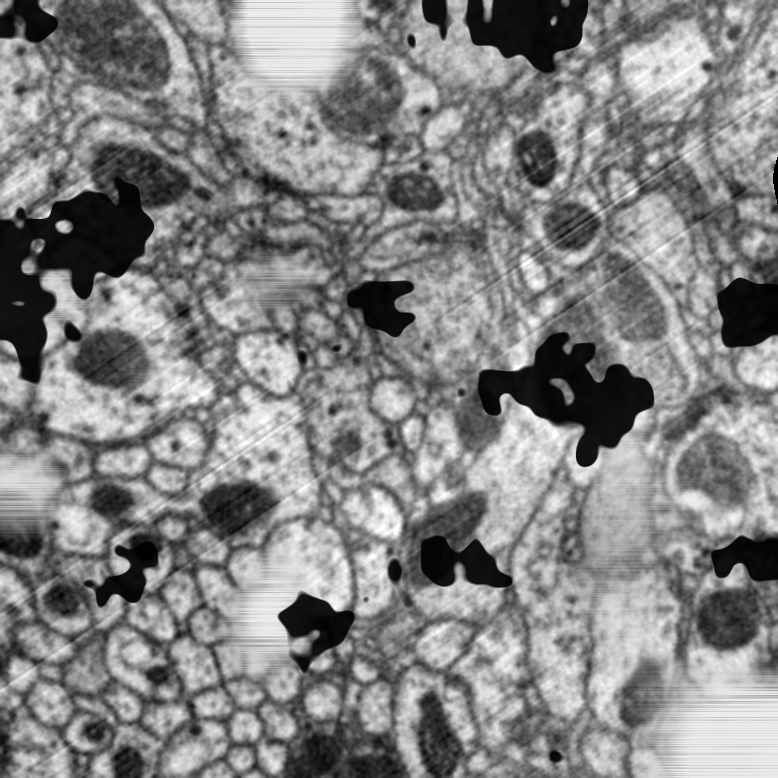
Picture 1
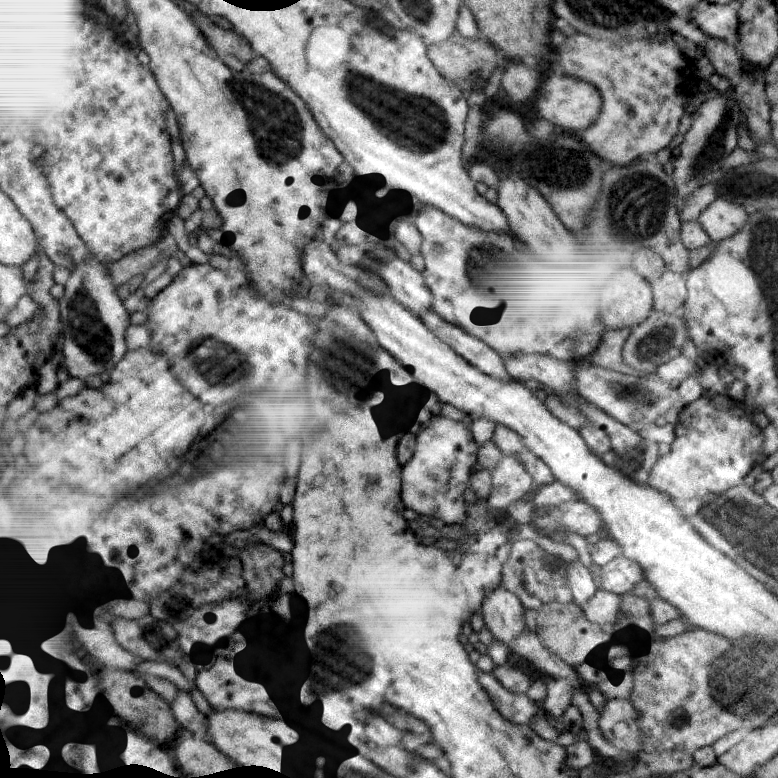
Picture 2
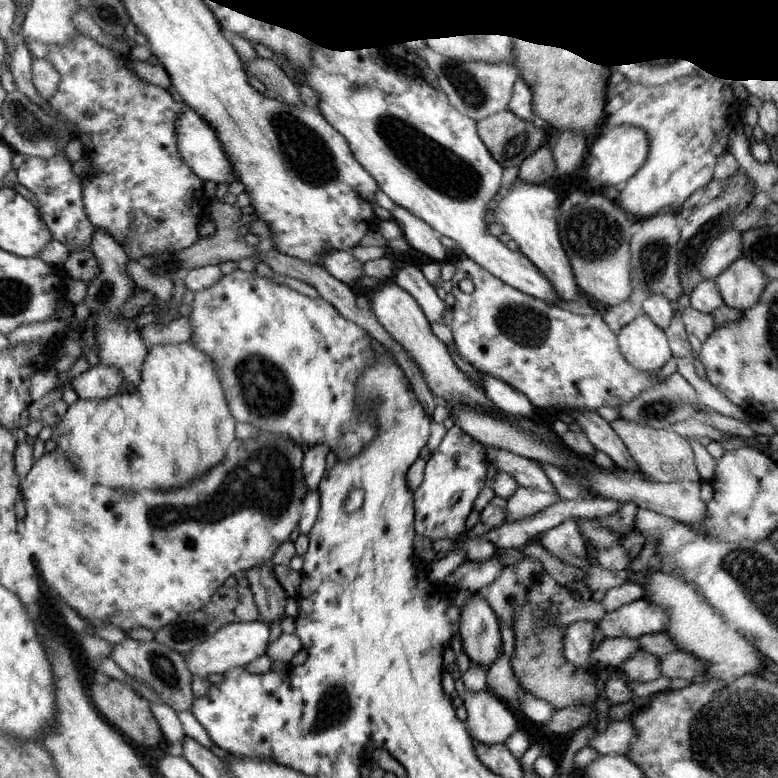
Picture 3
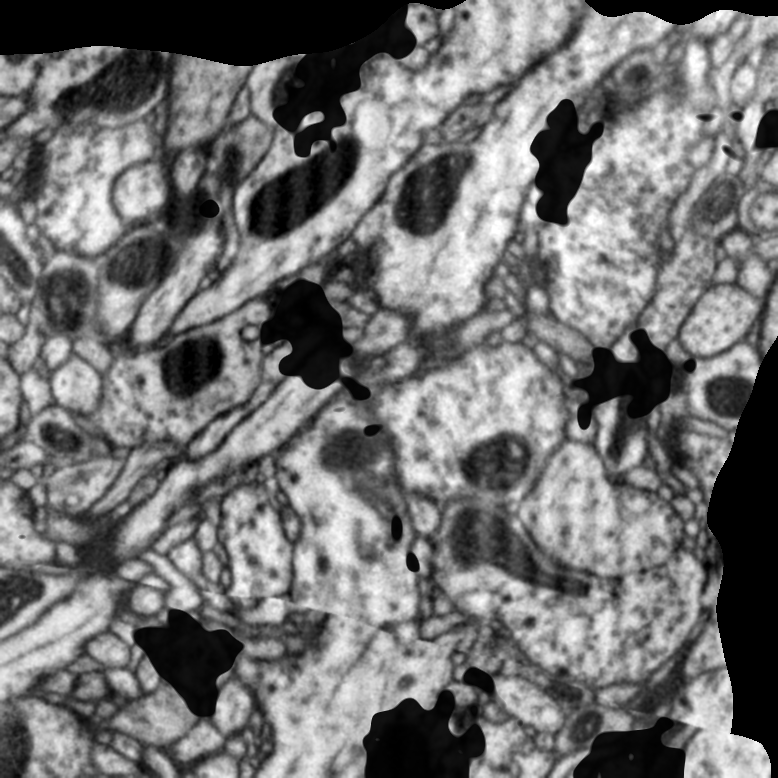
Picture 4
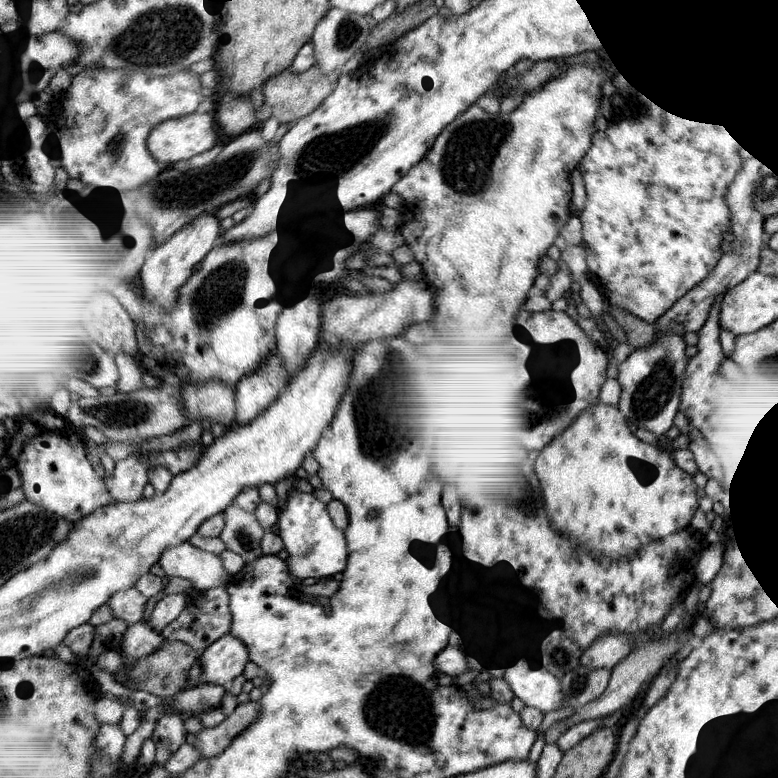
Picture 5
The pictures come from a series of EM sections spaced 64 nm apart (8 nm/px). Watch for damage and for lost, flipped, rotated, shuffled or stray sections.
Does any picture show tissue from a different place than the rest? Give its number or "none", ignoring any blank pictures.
1

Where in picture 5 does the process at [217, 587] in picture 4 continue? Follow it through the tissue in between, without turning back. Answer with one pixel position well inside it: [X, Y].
[243, 531]

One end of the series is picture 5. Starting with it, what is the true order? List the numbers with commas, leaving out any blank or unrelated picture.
5, 2, 4, 3

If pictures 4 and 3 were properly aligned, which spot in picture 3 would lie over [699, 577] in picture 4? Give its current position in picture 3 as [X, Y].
[32, 487]

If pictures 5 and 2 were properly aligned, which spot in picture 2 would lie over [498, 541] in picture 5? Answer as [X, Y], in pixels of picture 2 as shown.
[242, 486]

